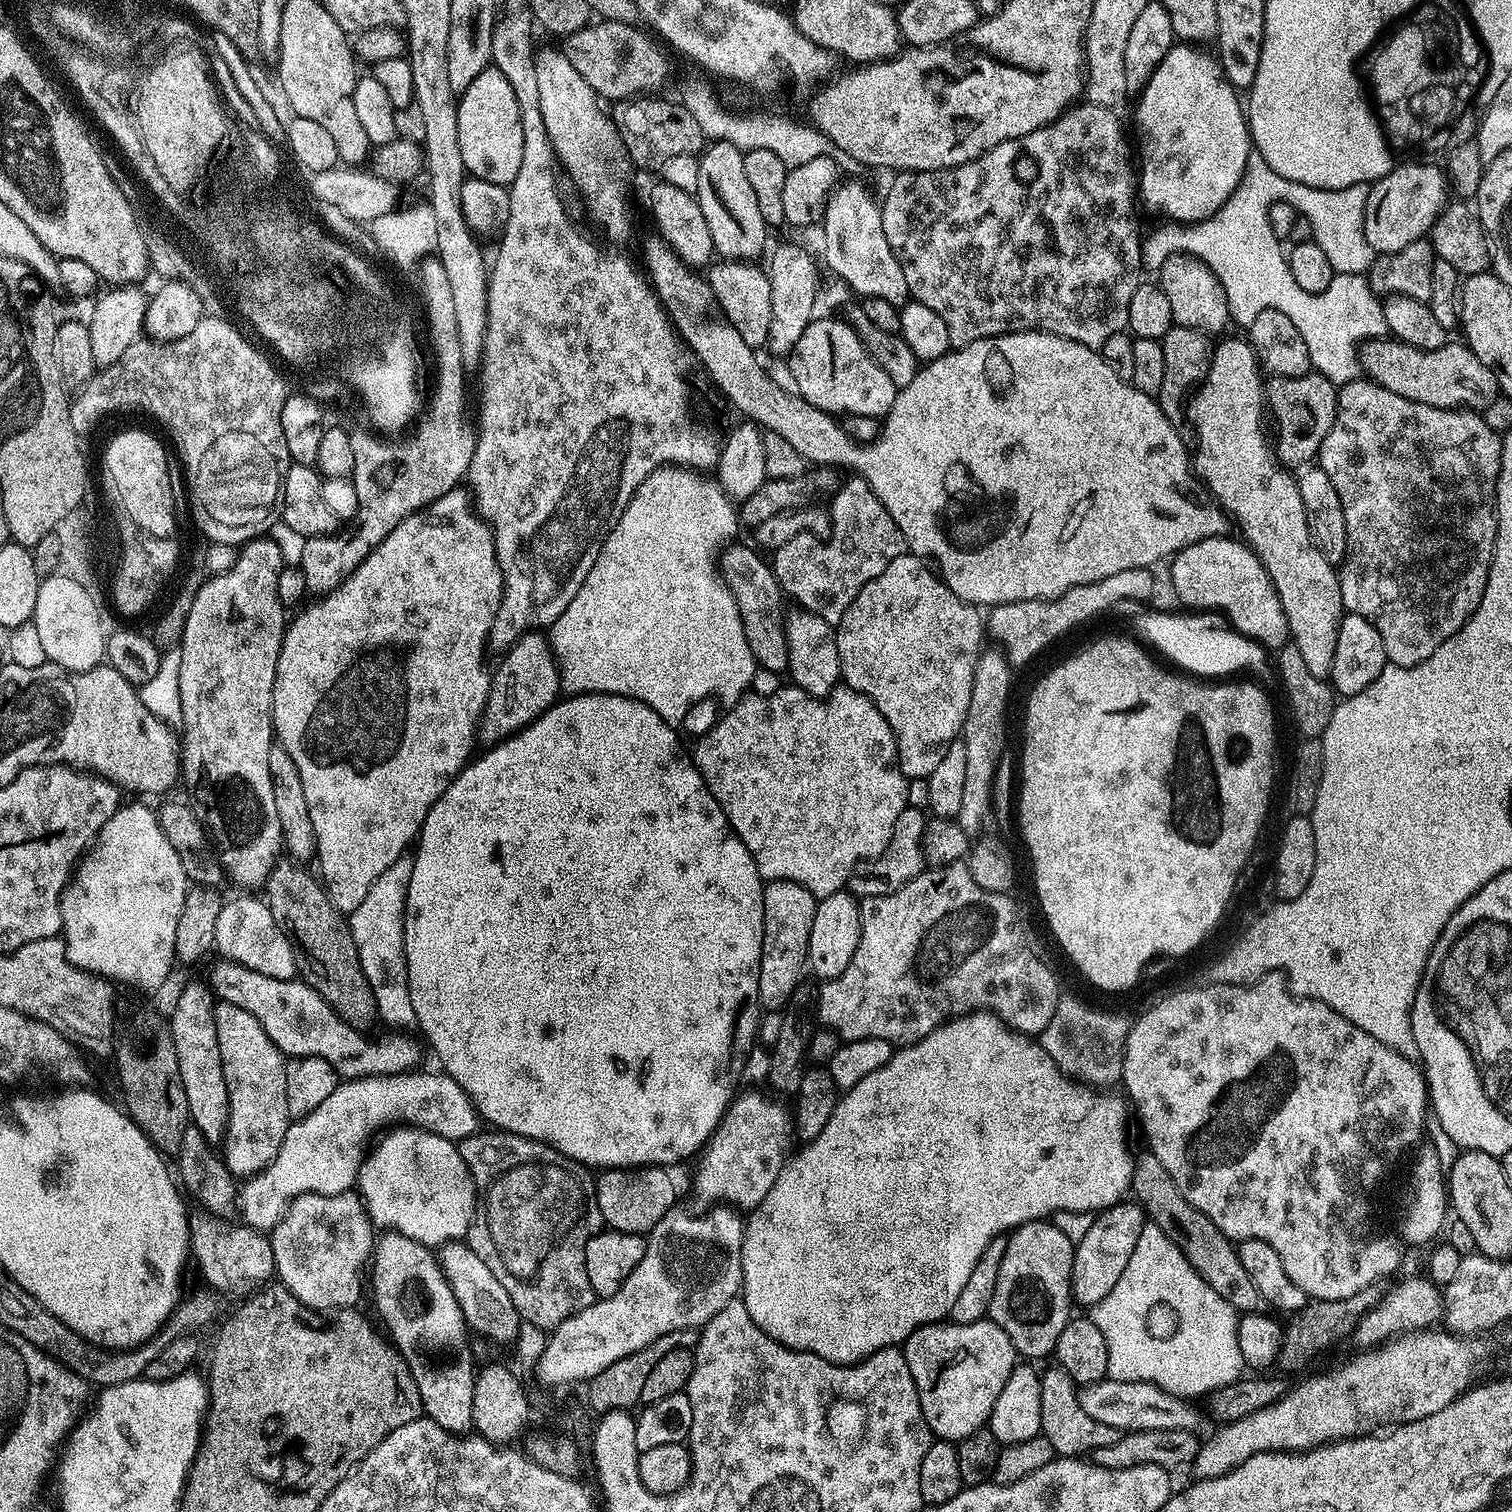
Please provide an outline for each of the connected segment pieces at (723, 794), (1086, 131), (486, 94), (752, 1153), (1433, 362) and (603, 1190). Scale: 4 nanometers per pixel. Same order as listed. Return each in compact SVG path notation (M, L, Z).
M781 686L769 696L745 694L725 712L728 713L697 742L696 749L691 749L690 755L696 769L702 774L710 794L714 794L718 806L722 806L730 826L736 831L736 837L744 843L746 850L750 850L760 879L765 882L770 880L798 882L806 886L806 890L810 890L810 894L814 894L817 900L841 891L861 862L875 860L877 856L883 854L892 837L894 822L898 822L898 814L902 814L902 810L910 804L908 800L910 784L896 763L896 739L886 718L873 700L847 686L837 686L823 698L811 696L809 692L804 692L795 686Z
M1098 102L1092 104L1080 104L1069 107L1067 110L1060 113L1055 120L1041 125L1040 128L1035 128L1034 131L1019 136L1013 140L1002 142L998 146L994 146L986 154L982 154L978 159L971 160L965 164L960 164L956 168L938 168L929 172L900 172L892 180L892 185L888 188L888 193L885 194L884 200L879 205L882 225L886 234L886 240L890 244L894 256L898 260L898 264L902 266L903 277L906 278L906 283L909 287L909 297L913 301L930 307L935 313L946 322L946 329L949 331L949 342L953 349L964 348L970 342L975 340L985 340L991 336L1004 336L1008 332L1052 332L1055 336L1065 336L1074 342L1078 342L1087 348L1099 350L1106 342L1106 338L1110 338L1110 334L1118 334L1125 331L1128 326L1128 307L1130 306L1130 298L1134 298L1134 290L1138 290L1138 286L1142 283L1142 265L1140 262L1140 246L1142 243L1142 232L1136 229L1136 204L1138 205L1138 172L1132 168L1132 152L1128 149L1128 140L1124 137L1124 128L1120 125L1120 120L1115 115L1117 114L1111 108L1103 108Z
M489 66L482 70L464 92L459 93L457 110L458 145L462 152L464 171L469 177L484 179L486 182L511 186L518 178L518 166L522 166L522 118L518 114L518 98L514 98L514 86L506 82L502 74Z
M752 1090L742 1096L737 1095L729 1104L724 1119L712 1133L712 1139L708 1141L699 1157L700 1169L692 1180L692 1188L704 1200L709 1200L712 1206L731 1206L736 1210L751 1210L756 1208L770 1194L770 1186L774 1186L774 1178L784 1168L789 1159L788 1147L794 1141L794 1120L780 1104L763 1096L762 1093Z
M1371 338L1363 341L1358 348L1358 359L1367 379L1381 384L1394 394L1402 394L1402 398L1410 398L1414 402L1422 402L1426 406L1439 408L1463 408L1465 410L1483 410L1498 394L1494 374L1468 348L1467 343L1452 344L1446 342L1440 348L1422 350L1410 346L1395 338Z
M667 1167L610 1168L595 1177L598 1210L602 1210L605 1225L613 1232L644 1236L652 1231L676 1204L676 1184Z

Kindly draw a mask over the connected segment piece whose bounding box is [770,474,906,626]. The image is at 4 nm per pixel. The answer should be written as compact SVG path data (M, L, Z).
M852 474L849 477L845 484L843 481L837 487L831 497L832 530L827 537L821 538L807 530L800 532L794 538L790 538L790 542L786 542L786 546L779 548L770 560L772 573L776 575L776 581L780 583L781 589L787 595L789 592L796 599L795 603L799 607L818 614L827 624L833 626L839 624L842 614L848 609L850 602L854 602L858 590L862 590L862 586L866 586L866 582L870 582L870 578L878 578L878 574L882 574L882 570L886 570L886 566L890 566L890 562L894 562L894 558L903 556L906 552L902 530L898 530L898 526L894 522L894 518L890 518L886 506L882 506L882 502L878 502L878 494L874 494L872 487L861 476Z

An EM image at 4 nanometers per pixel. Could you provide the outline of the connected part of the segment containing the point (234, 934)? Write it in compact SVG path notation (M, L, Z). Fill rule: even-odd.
M240 894L237 900L225 899L220 906L217 928L214 930L214 948L225 960L249 968L258 974L266 974L270 978L291 980L297 975L296 959L292 944L278 930L278 922L274 922L274 914L270 914L267 903L263 899L254 900L250 894Z

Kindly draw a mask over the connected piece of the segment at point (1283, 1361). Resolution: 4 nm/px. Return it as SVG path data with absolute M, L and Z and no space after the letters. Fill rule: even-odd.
M1379 1283L1366 1286L1366 1290L1358 1290L1348 1300L1312 1300L1304 1305L1302 1311L1295 1313L1292 1320L1286 1324L1284 1345L1280 1347L1279 1367L1289 1368L1296 1372L1307 1366L1311 1360L1319 1358L1323 1352L1331 1350L1335 1344L1343 1342L1356 1331L1356 1325L1361 1317L1366 1316L1385 1295L1385 1289L1380 1289Z

